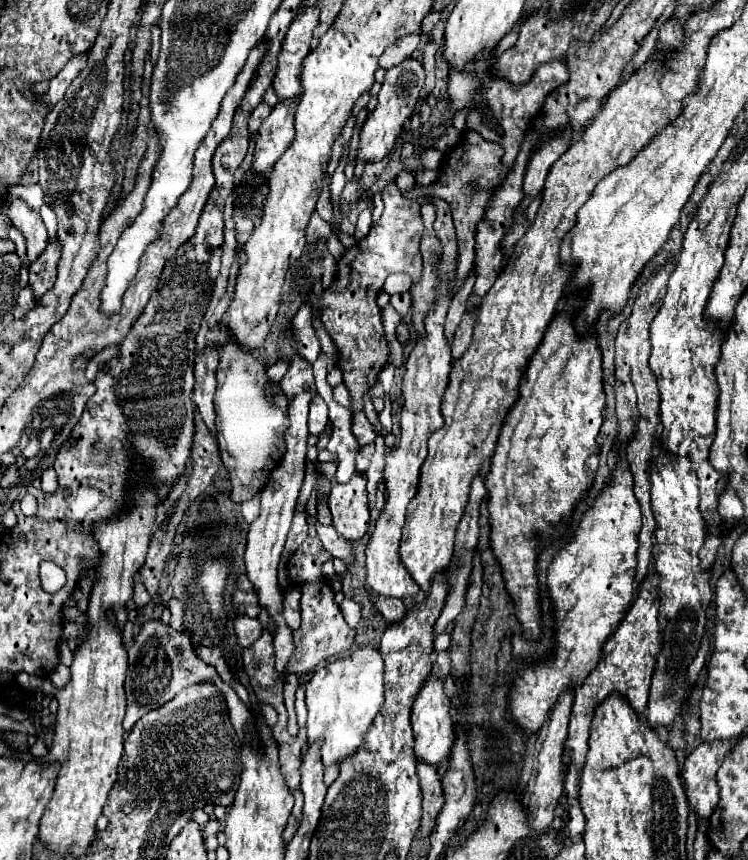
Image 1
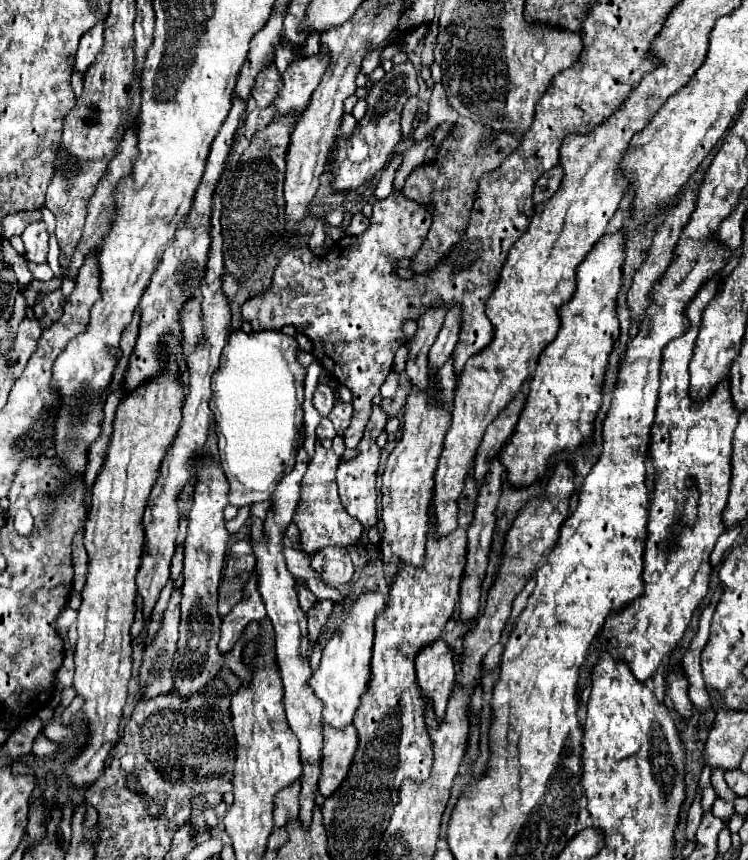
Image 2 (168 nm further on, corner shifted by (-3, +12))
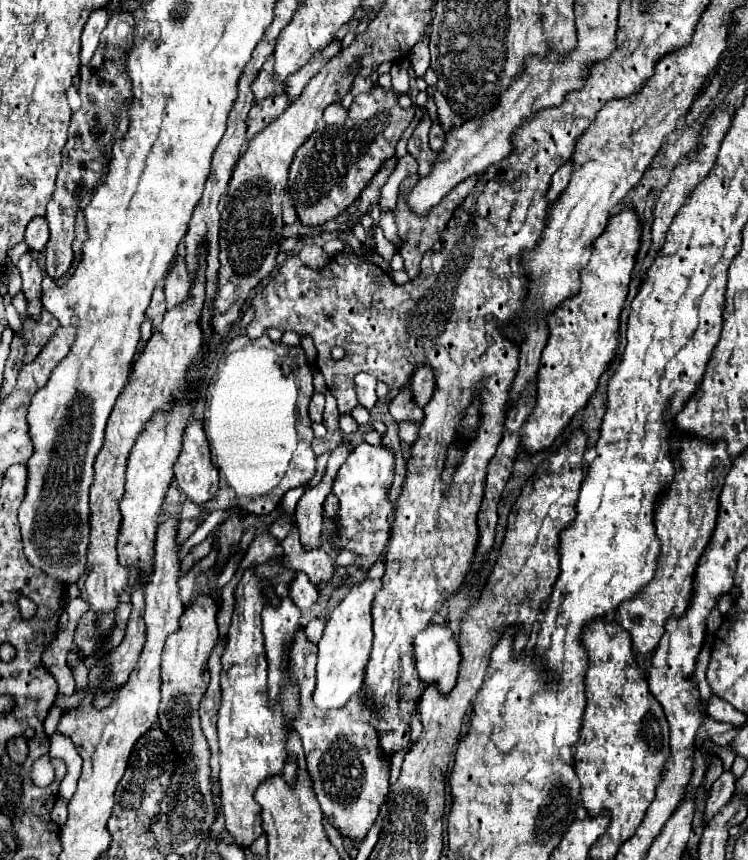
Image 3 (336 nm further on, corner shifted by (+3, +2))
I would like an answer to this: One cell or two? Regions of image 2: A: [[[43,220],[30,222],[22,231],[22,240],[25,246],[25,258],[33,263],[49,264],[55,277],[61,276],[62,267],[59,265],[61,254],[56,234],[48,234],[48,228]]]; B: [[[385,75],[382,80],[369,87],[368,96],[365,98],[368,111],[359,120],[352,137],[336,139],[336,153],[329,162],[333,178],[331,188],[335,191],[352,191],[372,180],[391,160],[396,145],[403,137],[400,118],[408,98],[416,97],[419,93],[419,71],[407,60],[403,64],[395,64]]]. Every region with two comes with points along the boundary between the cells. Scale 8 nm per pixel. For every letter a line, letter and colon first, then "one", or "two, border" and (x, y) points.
A: two, border (49, 235), (47, 238), (47, 253), (45, 255), (46, 261)
B: one

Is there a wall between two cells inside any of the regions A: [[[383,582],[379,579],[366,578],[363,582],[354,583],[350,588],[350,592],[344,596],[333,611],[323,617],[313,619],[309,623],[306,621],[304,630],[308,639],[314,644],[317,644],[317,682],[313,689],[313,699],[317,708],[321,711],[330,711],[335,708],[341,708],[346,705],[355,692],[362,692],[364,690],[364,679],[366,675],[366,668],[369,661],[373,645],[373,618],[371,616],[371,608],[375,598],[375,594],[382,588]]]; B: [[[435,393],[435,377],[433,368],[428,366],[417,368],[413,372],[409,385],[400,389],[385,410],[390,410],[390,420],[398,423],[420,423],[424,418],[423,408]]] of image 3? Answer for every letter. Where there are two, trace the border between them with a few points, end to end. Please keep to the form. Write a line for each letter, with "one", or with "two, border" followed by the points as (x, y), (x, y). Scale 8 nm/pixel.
A: two, border (327, 615), (325, 626), (317, 643)
B: two, border (409, 384), (411, 399), (422, 408)

